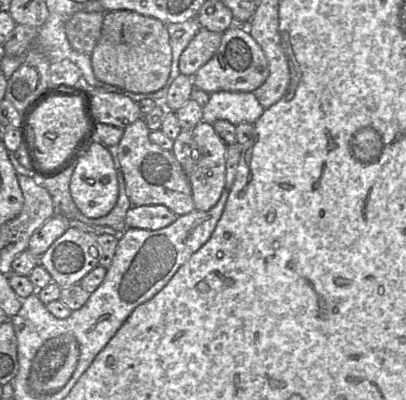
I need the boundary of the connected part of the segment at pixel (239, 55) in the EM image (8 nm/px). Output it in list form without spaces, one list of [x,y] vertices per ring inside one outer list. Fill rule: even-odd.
[[[234,24],[222,33],[221,44],[213,57],[192,77],[194,87],[205,92],[253,92],[268,78],[269,66],[261,46],[251,36],[247,25]]]

